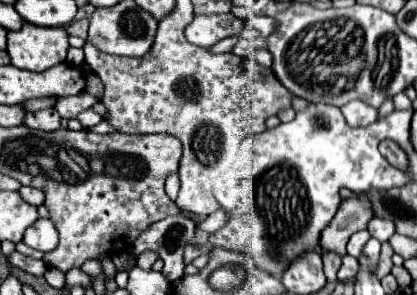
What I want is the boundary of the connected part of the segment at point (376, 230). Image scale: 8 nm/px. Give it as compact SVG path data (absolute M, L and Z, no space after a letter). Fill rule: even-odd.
M372 218L368 224L368 232L380 242L388 242L396 232L396 226L392 226L392 222L388 222L386 218Z

